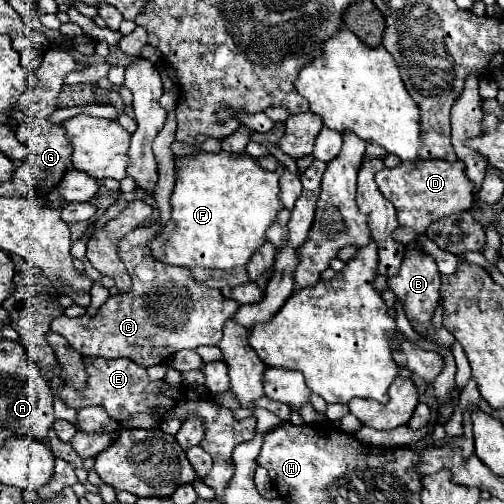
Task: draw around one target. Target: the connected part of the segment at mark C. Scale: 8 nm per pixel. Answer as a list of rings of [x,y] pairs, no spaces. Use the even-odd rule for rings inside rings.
[[[139,227],[127,233],[119,243],[119,257],[125,263],[133,287],[127,293],[111,295],[95,317],[69,319],[61,315],[51,321],[51,331],[63,335],[69,345],[83,357],[117,359],[127,357],[141,367],[167,361],[181,349],[197,349],[201,345],[219,345],[223,325],[235,315],[239,303],[225,299],[219,289],[209,289],[193,281],[189,269],[163,265],[151,257],[149,242],[157,227]],[[173,317],[185,317],[181,327],[173,327]]]

